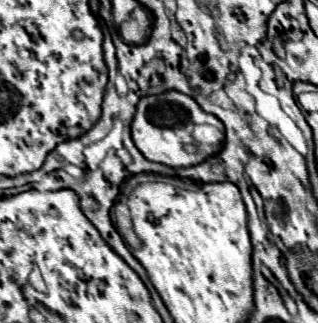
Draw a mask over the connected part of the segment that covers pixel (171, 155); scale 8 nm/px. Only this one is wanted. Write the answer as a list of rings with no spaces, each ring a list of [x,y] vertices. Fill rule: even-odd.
[[[164,91],[160,95],[148,95],[148,97],[142,97],[138,103],[138,109],[132,121],[132,141],[148,161],[156,161],[172,169],[192,167],[220,151],[220,145],[218,145],[218,147],[202,149],[202,153],[190,155],[184,147],[194,143],[194,137],[192,137],[194,125],[212,125],[224,131],[224,123],[216,115],[206,113],[190,95],[184,95],[180,91]]]

